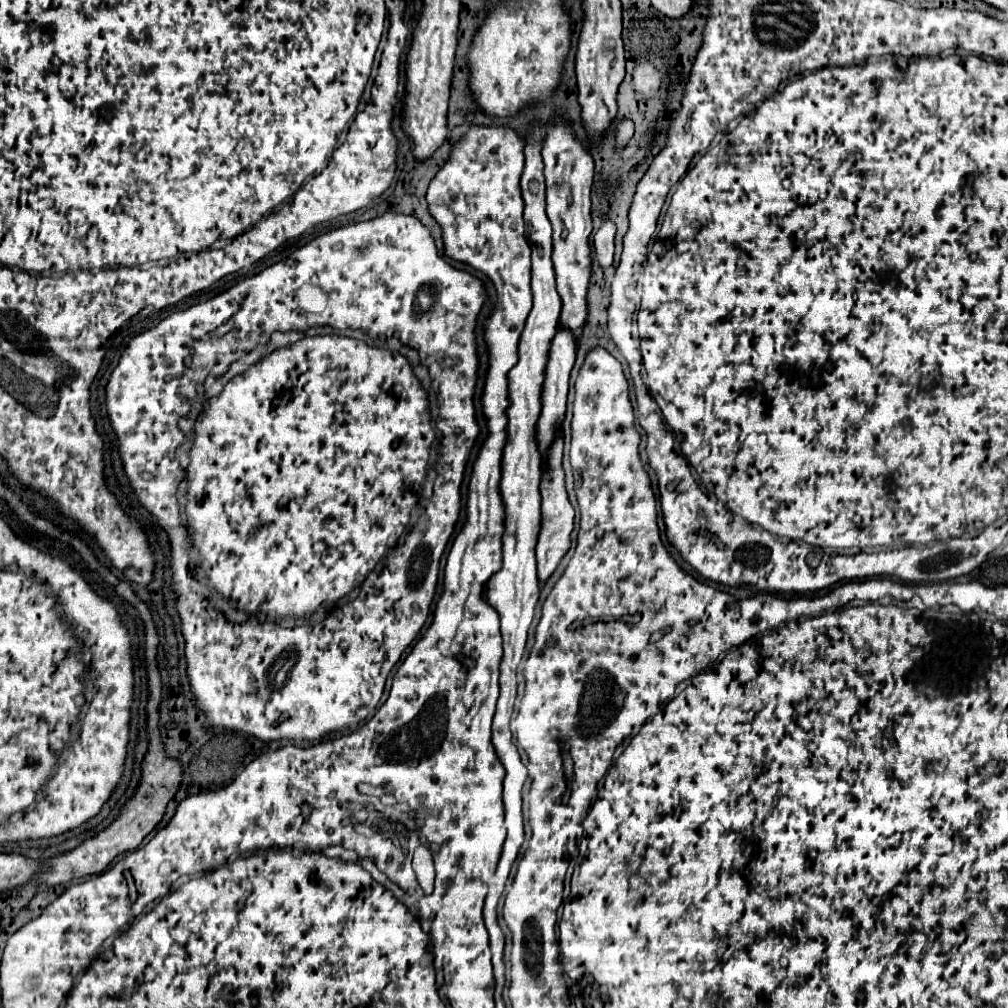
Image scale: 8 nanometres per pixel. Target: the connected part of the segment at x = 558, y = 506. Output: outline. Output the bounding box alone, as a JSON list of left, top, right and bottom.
[537,439,573,583]

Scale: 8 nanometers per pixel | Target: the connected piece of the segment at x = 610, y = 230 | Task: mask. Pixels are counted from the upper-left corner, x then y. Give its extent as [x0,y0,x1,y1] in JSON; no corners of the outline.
[593,221,615,269]

